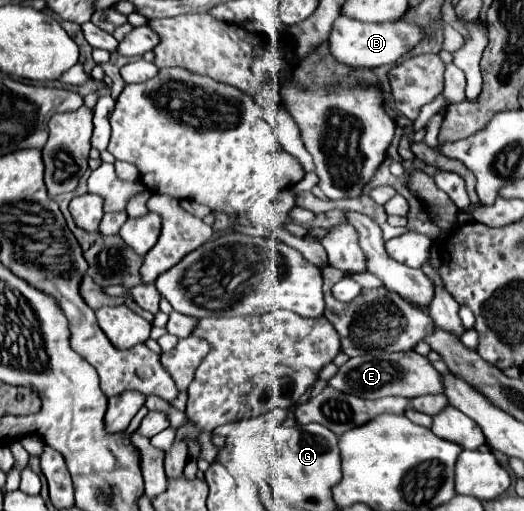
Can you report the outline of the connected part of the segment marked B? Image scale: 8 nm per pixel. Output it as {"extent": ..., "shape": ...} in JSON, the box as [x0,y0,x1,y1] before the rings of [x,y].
{"extent":[331,17,427,67],"shape":[[[339,17],[331,31],[331,55],[349,67],[379,67],[387,63],[395,63],[401,59],[409,49],[413,49],[417,43],[421,43],[427,37],[427,31],[417,23],[407,23],[403,19],[399,21],[387,21],[387,23],[365,23],[349,17]]]}

